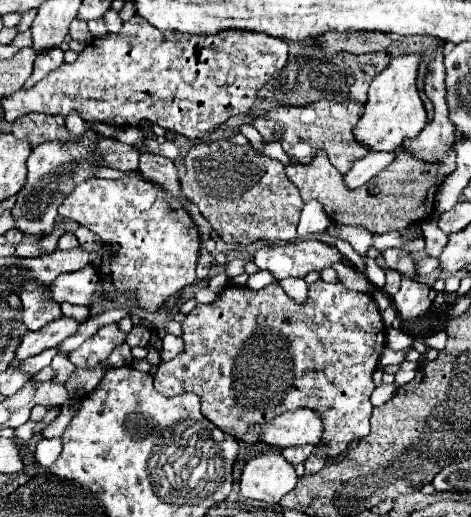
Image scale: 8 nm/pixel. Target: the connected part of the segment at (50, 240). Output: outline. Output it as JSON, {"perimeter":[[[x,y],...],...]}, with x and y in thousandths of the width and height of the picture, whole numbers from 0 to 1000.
{"perimeter":[[[117,443],[106,455],[85,460],[81,466],[83,474],[91,484],[102,485],[100,489],[108,489],[108,485],[121,480],[123,464],[130,455],[132,443]]]}

